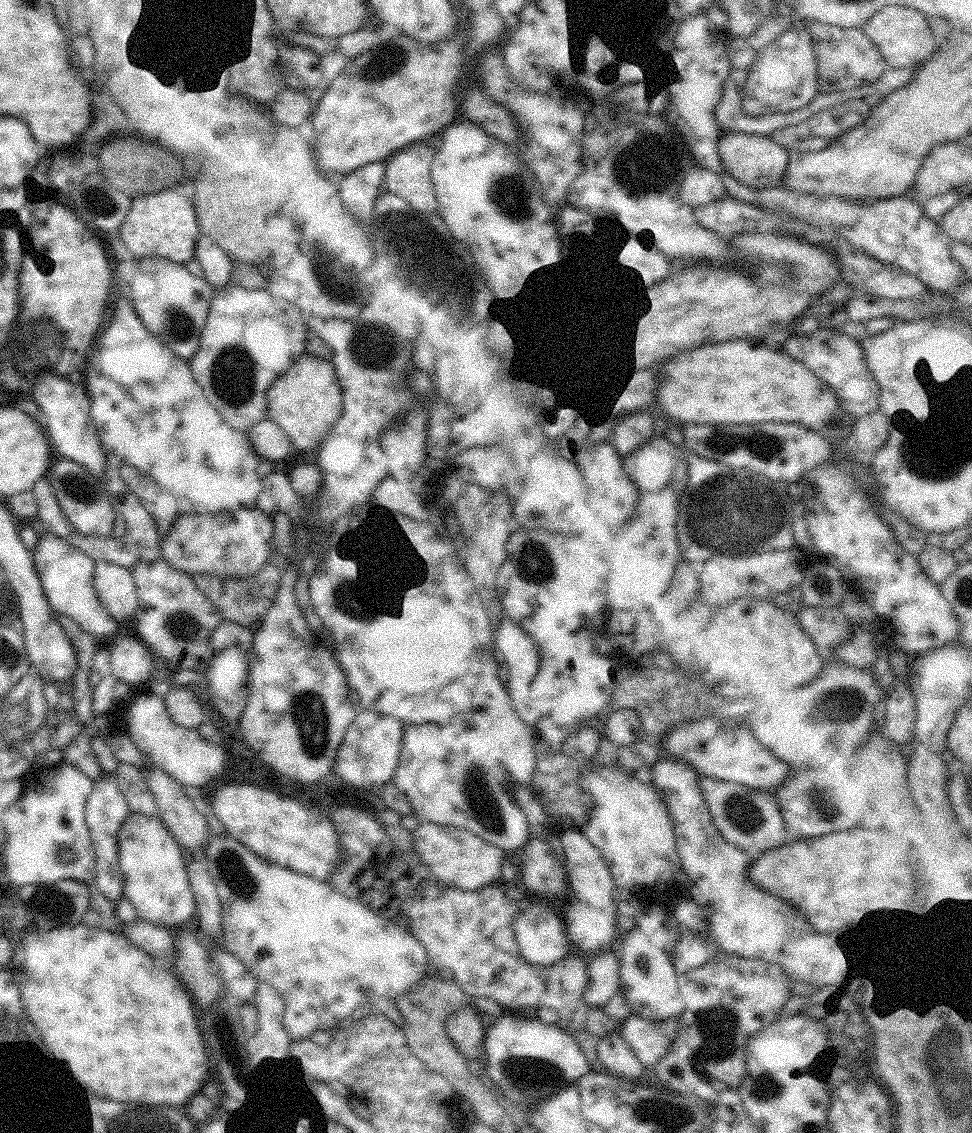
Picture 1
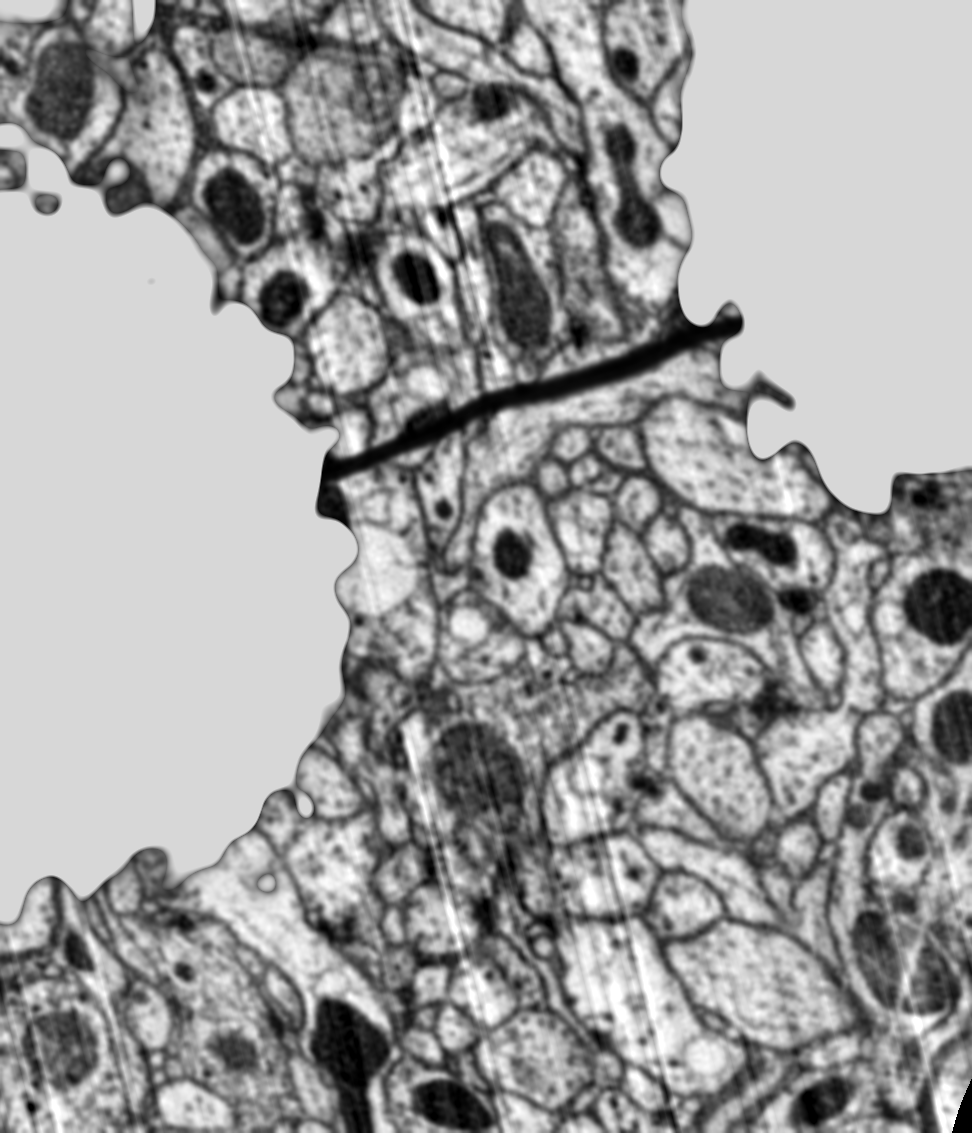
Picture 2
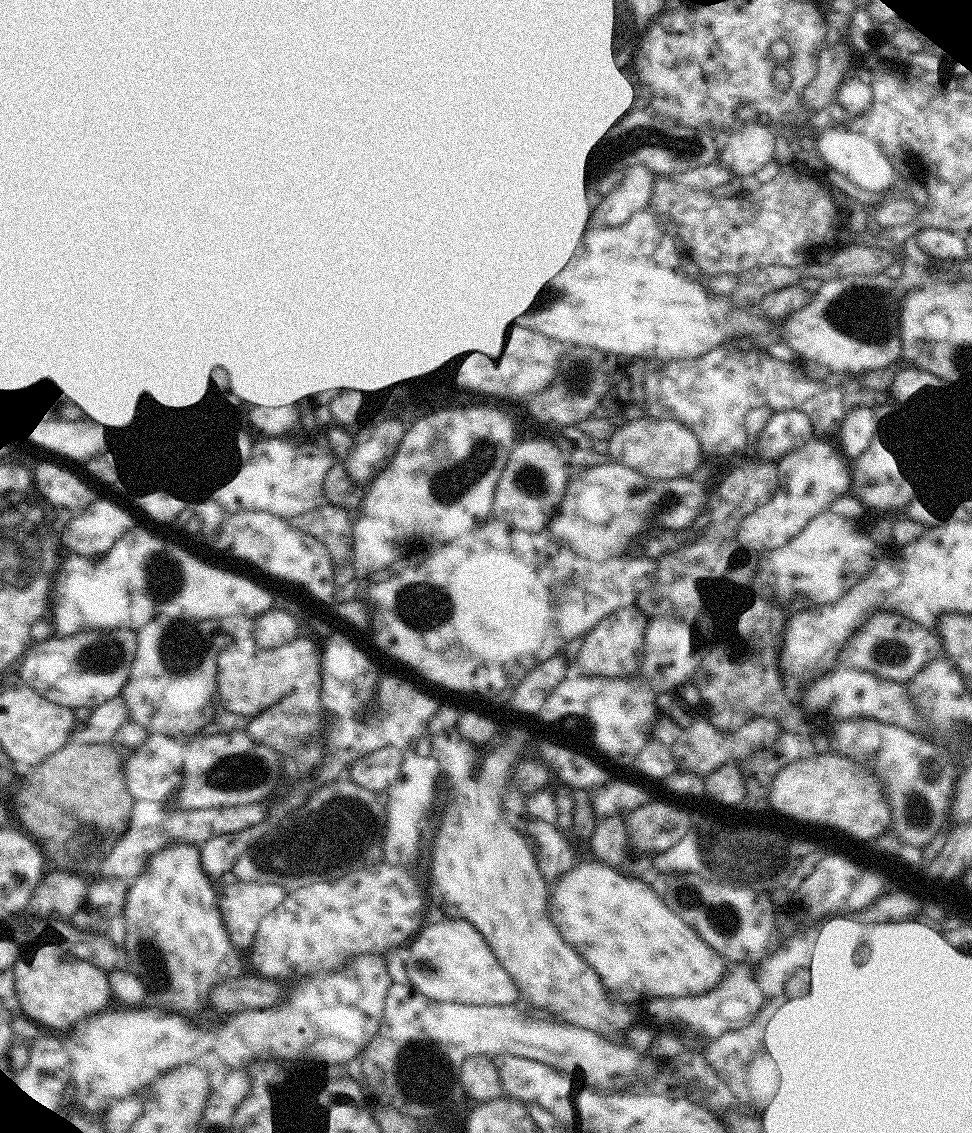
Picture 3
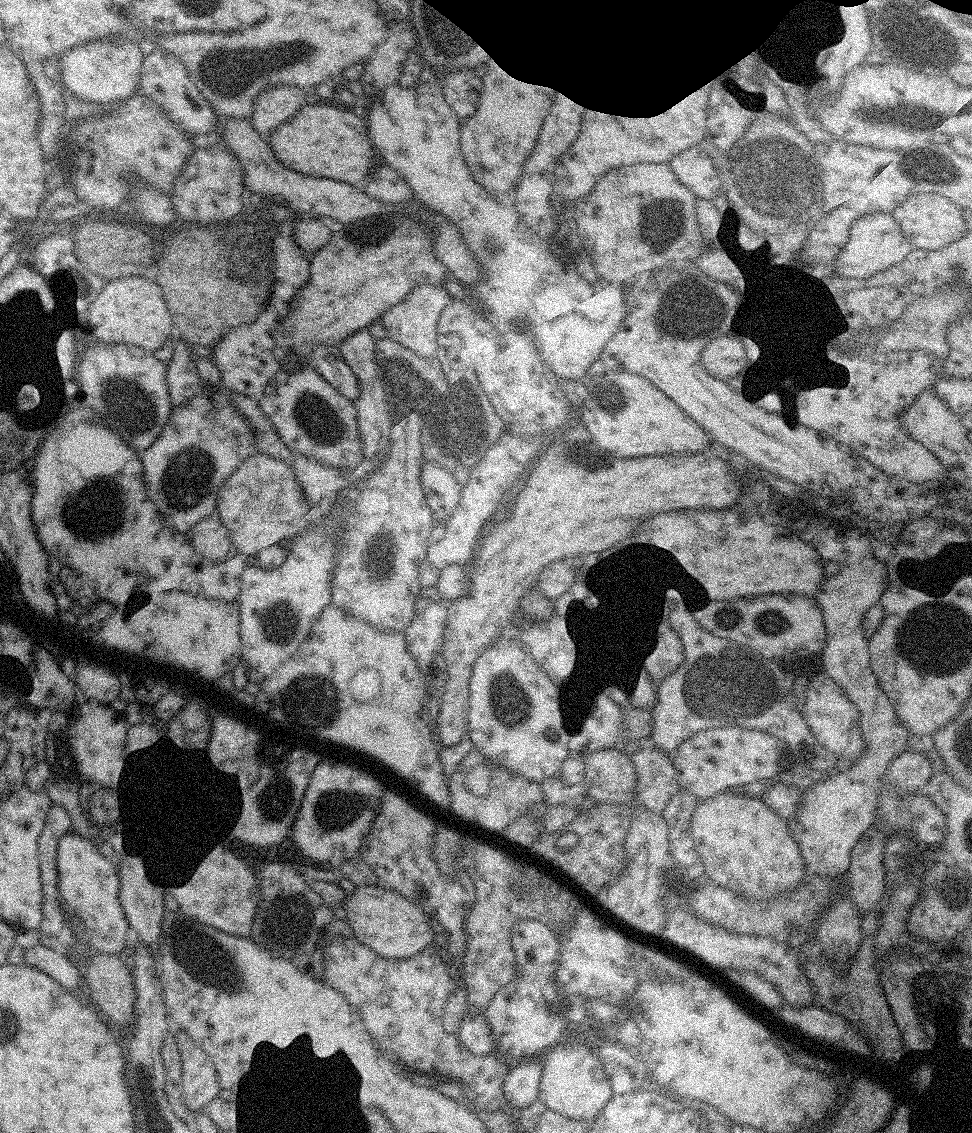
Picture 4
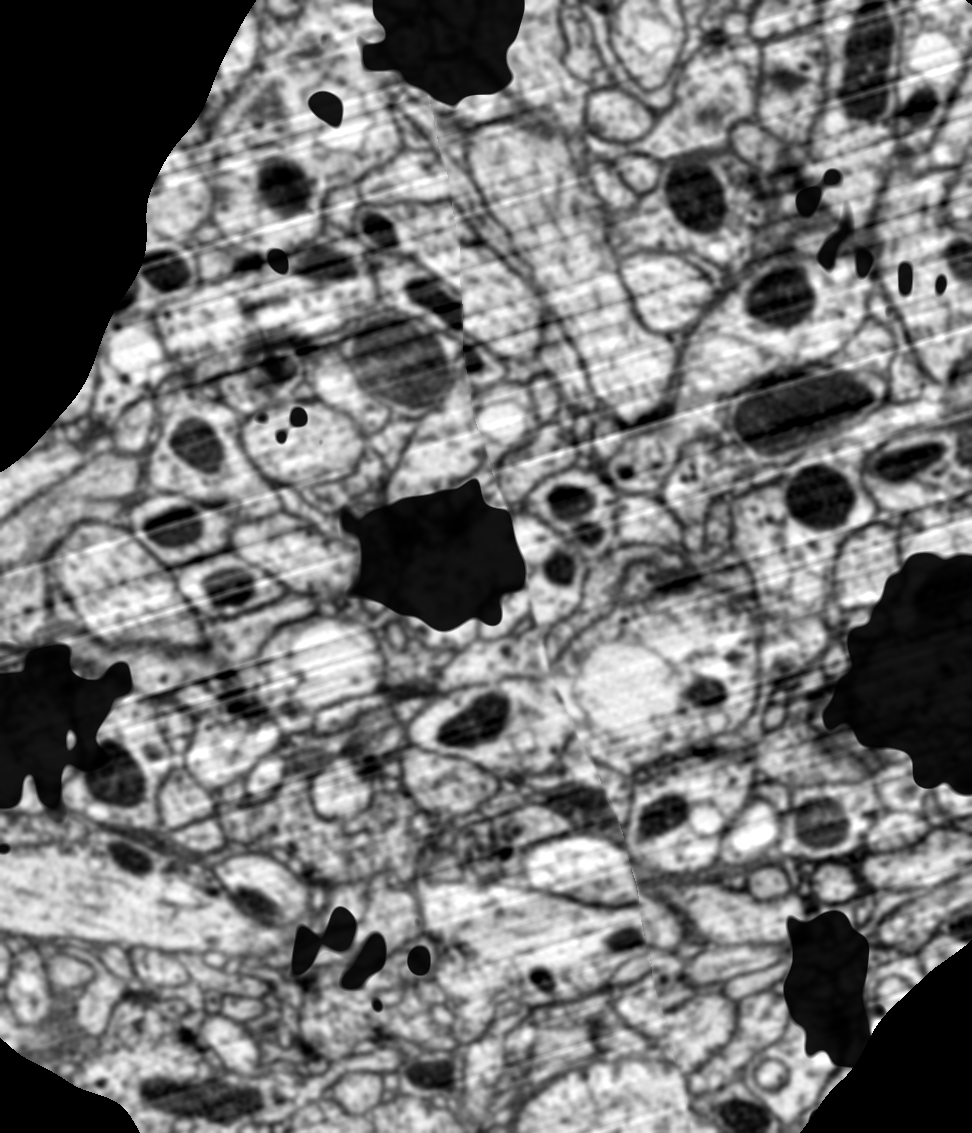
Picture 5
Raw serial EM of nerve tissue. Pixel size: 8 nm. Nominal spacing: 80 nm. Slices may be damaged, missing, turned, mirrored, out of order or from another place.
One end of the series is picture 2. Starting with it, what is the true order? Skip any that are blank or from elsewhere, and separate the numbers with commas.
2, 4, 3, 1, 5

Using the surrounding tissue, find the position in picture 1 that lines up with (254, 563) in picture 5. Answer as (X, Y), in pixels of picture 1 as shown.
(737, 778)

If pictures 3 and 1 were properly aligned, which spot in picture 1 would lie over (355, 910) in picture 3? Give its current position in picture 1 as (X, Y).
(500, 235)

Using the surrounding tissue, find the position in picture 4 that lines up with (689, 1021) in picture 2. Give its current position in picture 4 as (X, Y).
(787, 1065)

